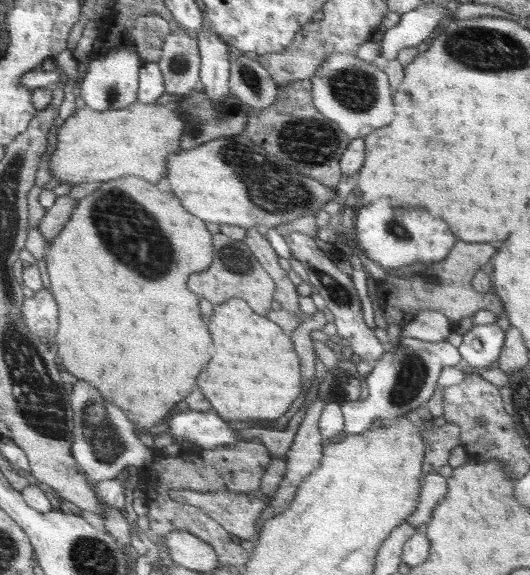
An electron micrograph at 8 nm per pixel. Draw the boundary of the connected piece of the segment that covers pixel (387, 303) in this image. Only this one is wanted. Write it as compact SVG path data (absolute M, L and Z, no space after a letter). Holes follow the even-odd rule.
M459 241L459 245L455 245L455 249L446 260L427 267L425 271L414 274L411 278L387 274L384 281L378 281L376 284L376 291L381 294L378 295L379 309L383 311L385 321L403 328L425 310L441 311L451 324L454 321L466 319L481 309L491 311L498 318L503 317L504 309L501 309L501 301L497 297L481 295L481 291L477 293L477 290L471 287L475 271L480 271L479 267L485 266L493 255L496 255L495 249L489 243ZM381 284L383 284L383 291L379 291Z

